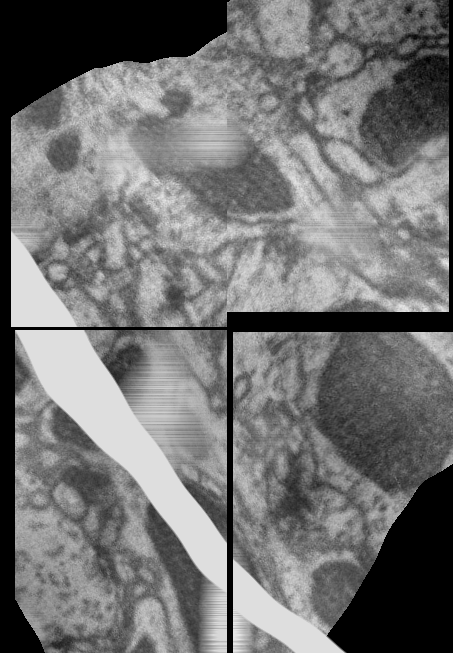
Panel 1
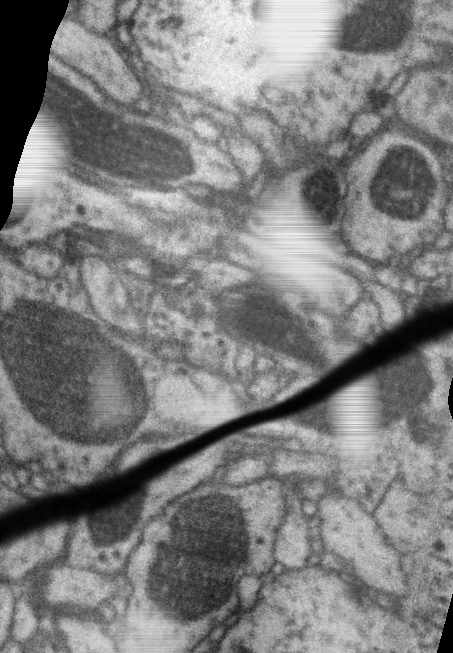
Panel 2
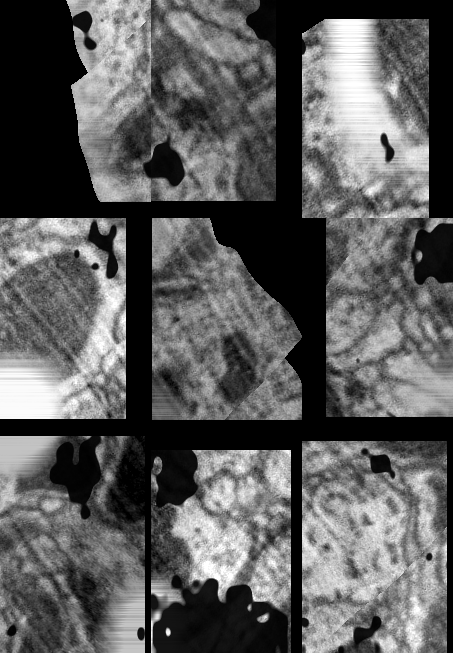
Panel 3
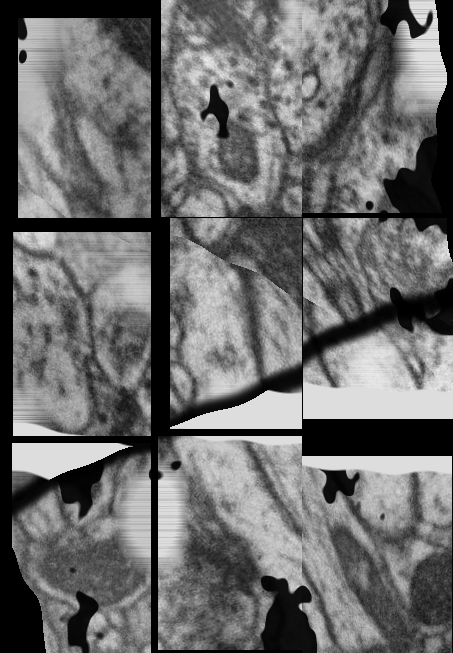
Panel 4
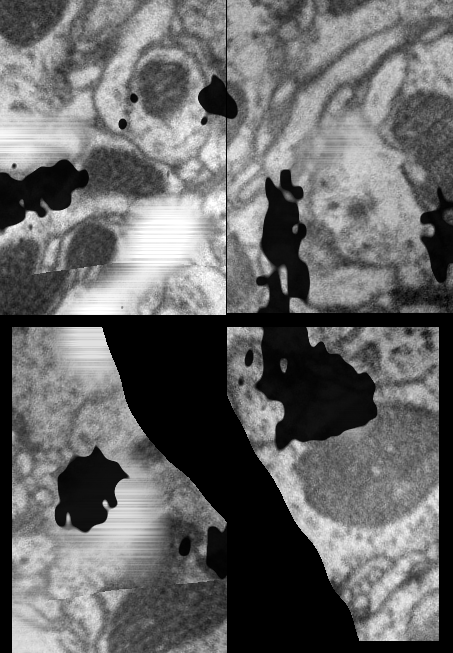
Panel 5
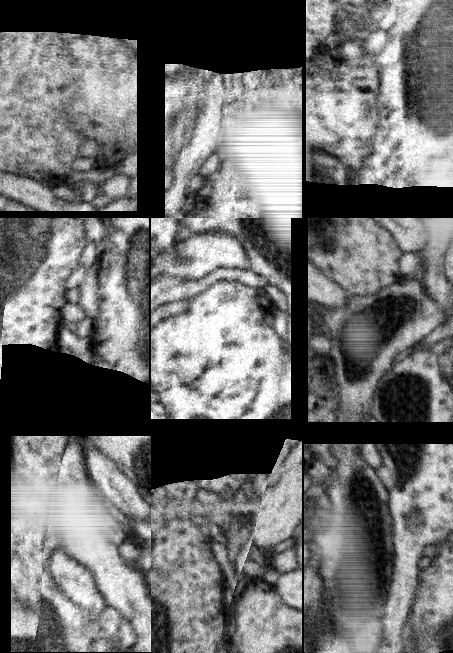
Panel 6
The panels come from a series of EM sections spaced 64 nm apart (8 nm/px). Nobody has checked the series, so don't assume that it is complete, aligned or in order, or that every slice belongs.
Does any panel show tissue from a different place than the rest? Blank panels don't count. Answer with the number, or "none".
4

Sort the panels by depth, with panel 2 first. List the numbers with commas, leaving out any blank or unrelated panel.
2, 1, 5, 6, 3

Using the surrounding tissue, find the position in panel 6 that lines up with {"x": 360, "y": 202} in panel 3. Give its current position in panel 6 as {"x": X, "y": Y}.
{"x": 147, "y": 572}

